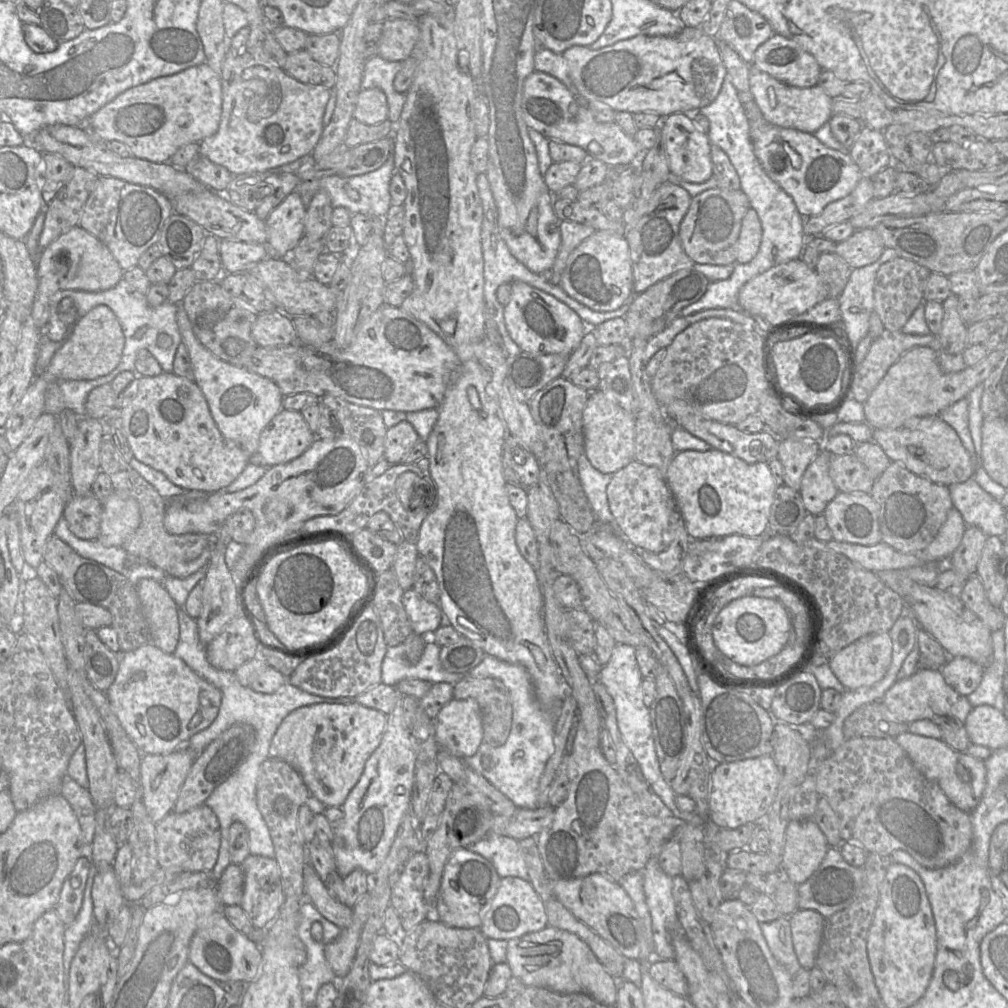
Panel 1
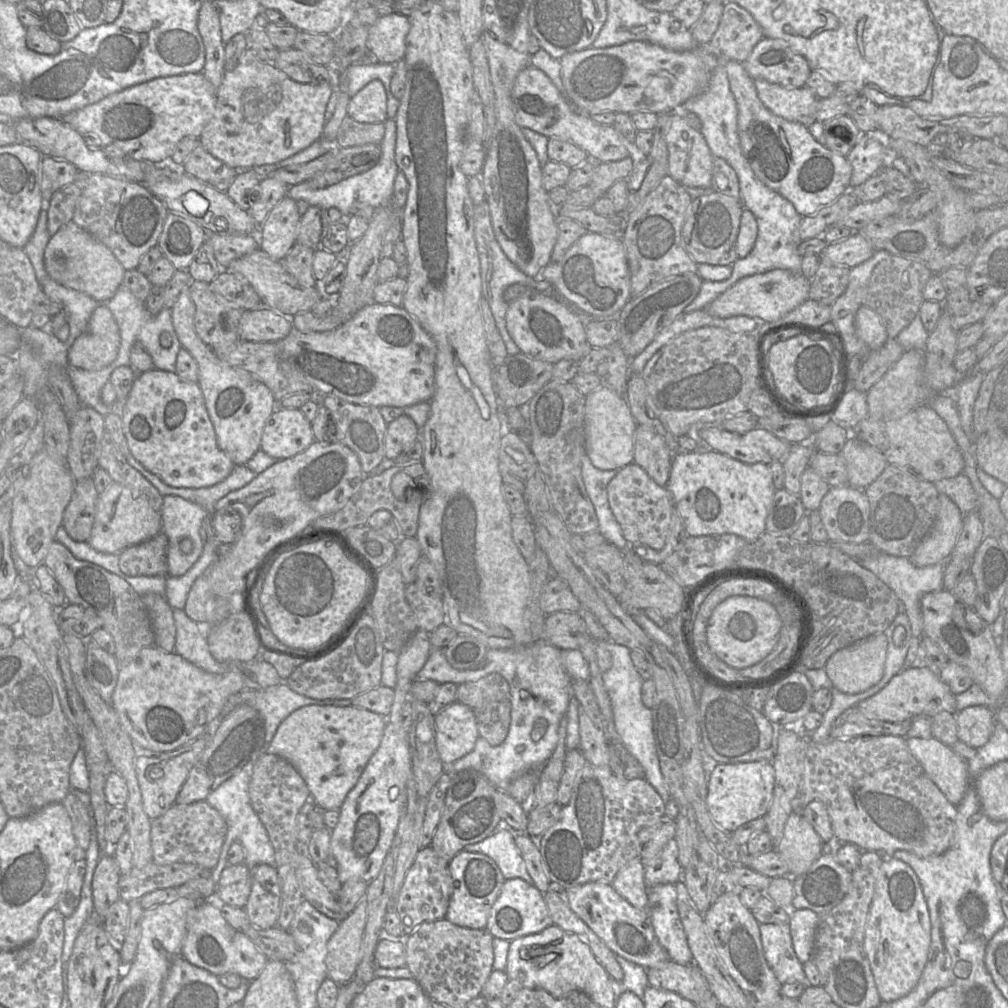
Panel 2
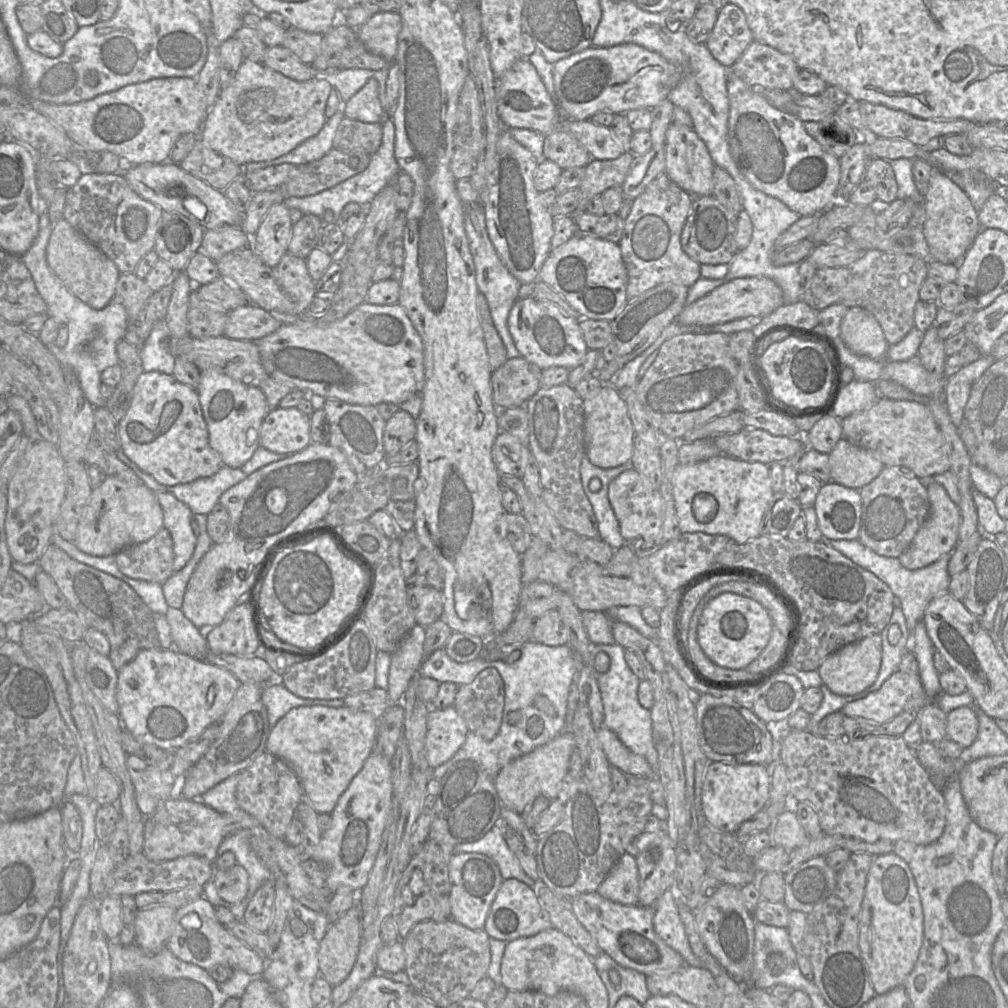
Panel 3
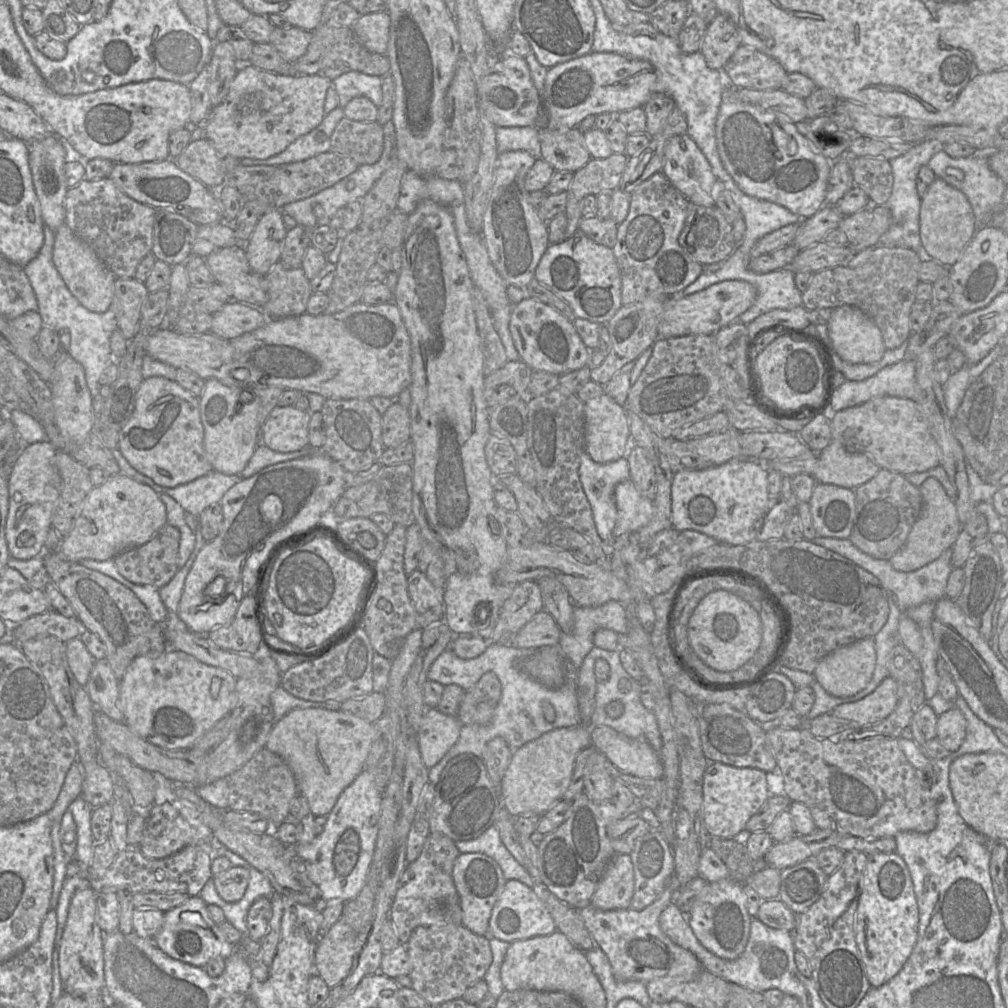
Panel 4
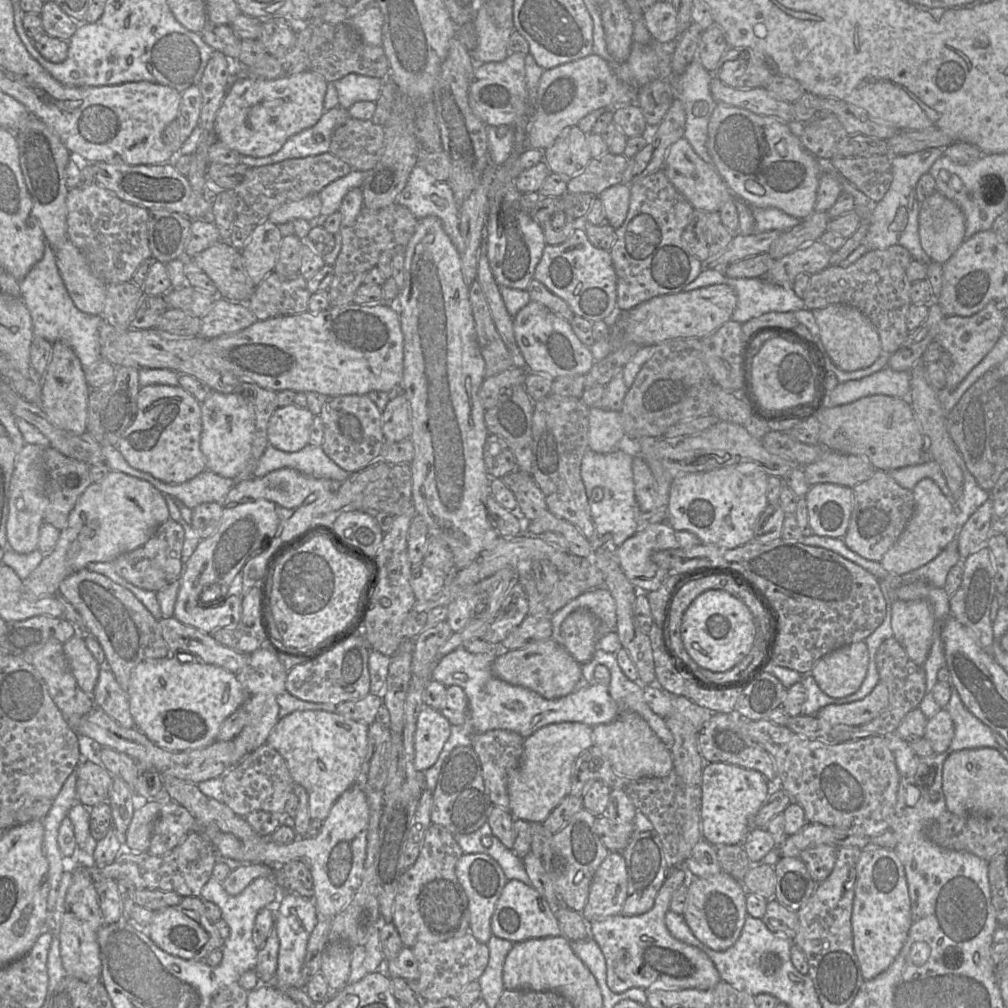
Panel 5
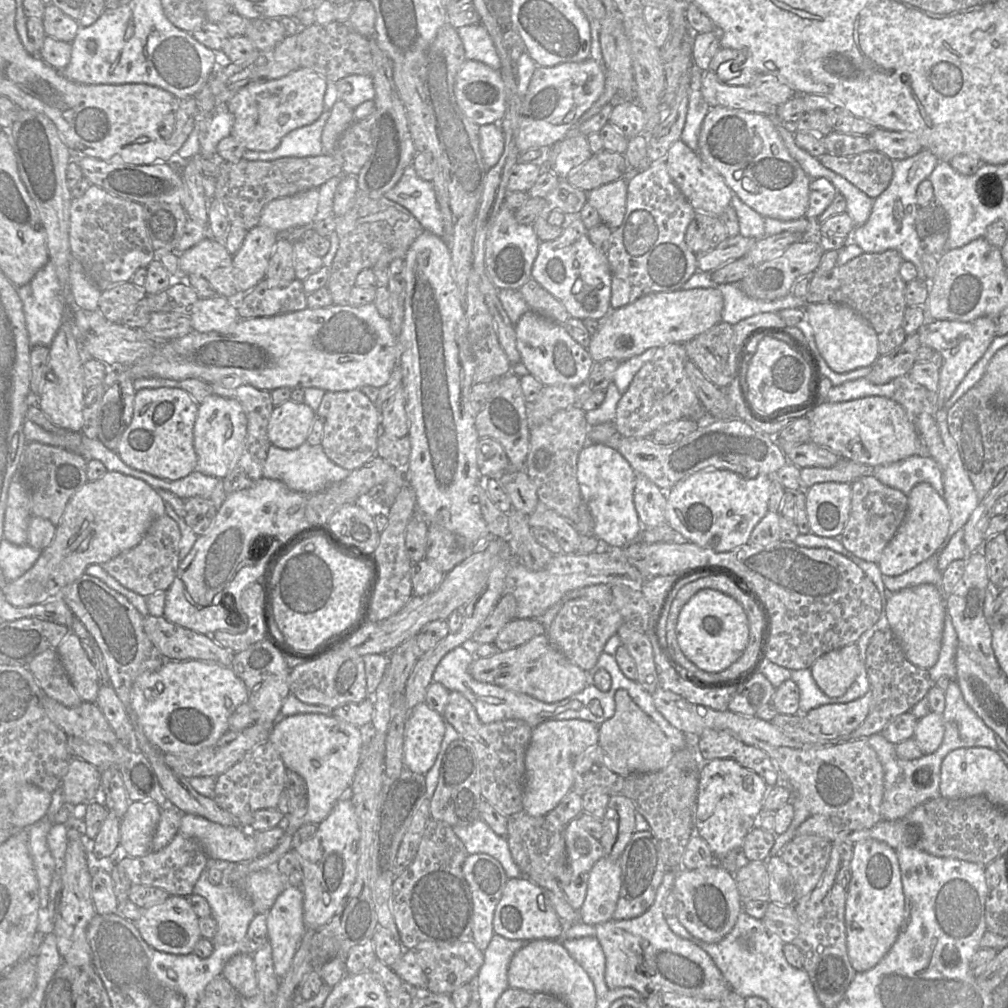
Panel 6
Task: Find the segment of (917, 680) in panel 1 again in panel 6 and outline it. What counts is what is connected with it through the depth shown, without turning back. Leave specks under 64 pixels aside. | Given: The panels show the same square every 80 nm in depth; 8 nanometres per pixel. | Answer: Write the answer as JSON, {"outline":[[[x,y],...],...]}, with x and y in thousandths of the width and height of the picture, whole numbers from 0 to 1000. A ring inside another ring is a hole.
{"outline":[[[863,685],[854,692],[841,697],[819,698],[805,703],[800,713],[813,720],[816,728],[842,729],[859,713],[864,698]]]}

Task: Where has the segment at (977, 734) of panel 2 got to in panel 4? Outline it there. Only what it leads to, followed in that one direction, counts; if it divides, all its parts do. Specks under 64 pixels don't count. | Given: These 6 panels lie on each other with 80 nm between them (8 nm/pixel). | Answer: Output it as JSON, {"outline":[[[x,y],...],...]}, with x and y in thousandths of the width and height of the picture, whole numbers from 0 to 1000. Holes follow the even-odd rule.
{"outline":[[[944,702],[931,710],[929,733],[941,746],[951,743],[958,730],[958,713],[949,702]]]}

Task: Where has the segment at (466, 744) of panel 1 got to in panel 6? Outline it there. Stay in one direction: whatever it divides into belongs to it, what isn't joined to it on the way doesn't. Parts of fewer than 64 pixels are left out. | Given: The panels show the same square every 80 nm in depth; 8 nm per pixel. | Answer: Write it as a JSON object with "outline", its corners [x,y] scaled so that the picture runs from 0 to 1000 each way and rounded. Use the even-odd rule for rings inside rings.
{"outline":[[[422,696],[405,705],[400,730],[401,761],[422,769],[433,755],[440,728],[441,713]]]}

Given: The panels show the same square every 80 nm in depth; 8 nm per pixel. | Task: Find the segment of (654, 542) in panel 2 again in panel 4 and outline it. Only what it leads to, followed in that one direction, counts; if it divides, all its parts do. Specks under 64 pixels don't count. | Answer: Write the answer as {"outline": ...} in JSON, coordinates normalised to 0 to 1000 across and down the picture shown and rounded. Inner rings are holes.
{"outline":[[[626,475],[610,482],[609,496],[612,504],[609,534],[634,526],[641,522],[648,512],[648,496],[638,492]]]}

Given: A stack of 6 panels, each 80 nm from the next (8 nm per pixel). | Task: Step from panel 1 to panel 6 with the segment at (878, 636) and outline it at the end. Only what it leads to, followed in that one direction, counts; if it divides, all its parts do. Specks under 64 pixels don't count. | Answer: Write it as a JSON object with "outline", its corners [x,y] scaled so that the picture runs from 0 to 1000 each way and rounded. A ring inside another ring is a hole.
{"outline":[[[849,638],[824,645],[813,651],[804,662],[806,672],[821,691],[834,691],[850,673],[854,663]]]}

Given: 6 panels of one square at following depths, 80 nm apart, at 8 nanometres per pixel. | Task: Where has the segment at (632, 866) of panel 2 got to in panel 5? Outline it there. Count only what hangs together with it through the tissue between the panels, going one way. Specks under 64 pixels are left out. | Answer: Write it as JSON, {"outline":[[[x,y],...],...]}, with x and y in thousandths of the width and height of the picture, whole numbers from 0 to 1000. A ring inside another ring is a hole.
{"outline":[[[605,845],[591,863],[582,896],[576,905],[582,915],[616,906],[622,890],[623,869],[616,845]]]}

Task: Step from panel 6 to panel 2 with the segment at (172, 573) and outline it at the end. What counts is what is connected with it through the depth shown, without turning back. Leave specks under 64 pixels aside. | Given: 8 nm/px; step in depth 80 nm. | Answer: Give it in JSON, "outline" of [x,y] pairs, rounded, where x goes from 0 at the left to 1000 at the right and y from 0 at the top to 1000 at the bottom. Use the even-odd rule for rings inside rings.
{"outline":[[[163,528],[139,540],[122,545],[118,563],[126,571],[167,570],[166,545],[168,536]]]}

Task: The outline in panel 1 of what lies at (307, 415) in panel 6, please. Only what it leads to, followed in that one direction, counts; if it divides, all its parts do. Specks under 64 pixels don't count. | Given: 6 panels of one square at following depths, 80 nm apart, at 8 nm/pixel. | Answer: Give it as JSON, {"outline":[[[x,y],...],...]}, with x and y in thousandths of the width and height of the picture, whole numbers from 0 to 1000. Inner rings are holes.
{"outline":[[[279,406],[259,429],[255,450],[263,459],[261,463],[270,463],[288,458],[299,452],[313,436],[307,426],[298,408]]]}

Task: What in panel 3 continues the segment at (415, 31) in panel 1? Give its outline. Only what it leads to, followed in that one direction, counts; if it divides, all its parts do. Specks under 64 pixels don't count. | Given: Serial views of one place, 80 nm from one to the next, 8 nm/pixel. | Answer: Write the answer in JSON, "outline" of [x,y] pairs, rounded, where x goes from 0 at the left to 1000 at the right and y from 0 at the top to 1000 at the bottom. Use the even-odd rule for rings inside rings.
{"outline":[[[375,12],[353,30],[355,39],[370,55],[390,63],[394,54],[395,34],[399,29],[396,13]]]}

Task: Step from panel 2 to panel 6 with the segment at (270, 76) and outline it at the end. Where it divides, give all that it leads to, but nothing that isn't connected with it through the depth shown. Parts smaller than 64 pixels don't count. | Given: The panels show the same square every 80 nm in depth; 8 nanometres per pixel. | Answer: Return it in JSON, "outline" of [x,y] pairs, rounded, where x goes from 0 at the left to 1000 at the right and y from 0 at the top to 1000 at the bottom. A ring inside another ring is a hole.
{"outline":[[[297,67],[279,77],[248,82],[240,86],[223,104],[233,117],[228,134],[235,137],[245,149],[272,149],[284,133],[295,127],[308,124],[317,116],[321,109],[324,81],[322,77],[311,69]]]}

